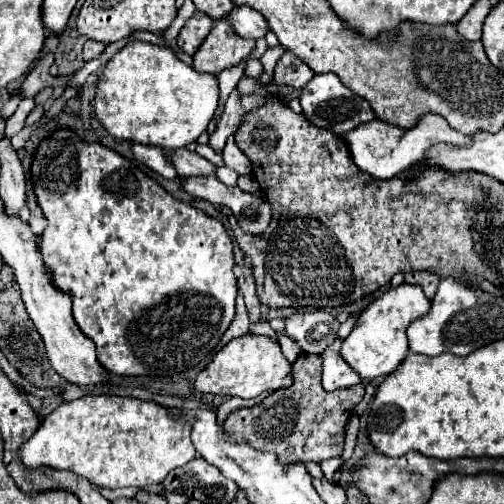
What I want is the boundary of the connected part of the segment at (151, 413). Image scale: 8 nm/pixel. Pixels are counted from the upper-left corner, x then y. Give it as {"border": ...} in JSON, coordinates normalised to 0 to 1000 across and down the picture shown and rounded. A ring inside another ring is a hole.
{"border":[[[167,784],[115,804],[83,831],[71,859],[44,883],[40,907],[52,927],[139,931],[179,958],[230,966],[290,966],[321,958],[329,942],[385,911],[377,855],[385,839],[341,823],[310,796],[230,784]]]}

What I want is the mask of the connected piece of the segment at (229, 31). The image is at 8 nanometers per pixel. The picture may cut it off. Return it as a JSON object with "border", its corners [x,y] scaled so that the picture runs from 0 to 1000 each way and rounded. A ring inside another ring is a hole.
{"border":[[[452,34],[429,38],[401,93],[385,109],[385,137],[401,145],[437,145],[448,133],[488,117],[504,97],[504,81],[464,65]]]}

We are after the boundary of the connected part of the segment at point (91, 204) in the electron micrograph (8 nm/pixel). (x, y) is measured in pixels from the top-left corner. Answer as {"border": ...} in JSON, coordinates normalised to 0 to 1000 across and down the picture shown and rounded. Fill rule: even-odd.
{"border":[[[115,252],[103,260],[99,272],[79,280],[75,296],[63,308],[60,359],[63,359],[75,407],[83,411],[83,423],[95,435],[95,450],[79,466],[79,494],[83,494],[87,518],[103,538],[103,554],[111,569],[143,589],[147,633],[155,649],[163,653],[163,661],[187,677],[194,716],[210,736],[230,740],[230,744],[325,748],[325,744],[341,744],[341,740],[357,740],[377,728],[389,728],[429,692],[437,669],[444,665],[444,657],[456,649],[464,633],[464,601],[468,601],[468,581],[472,581],[468,550],[460,542],[460,530],[464,530],[460,478],[437,435],[417,431],[413,423],[345,395],[325,371],[317,371],[306,355],[282,343],[262,319],[254,319],[238,304],[198,284],[163,280],[139,252]]]}

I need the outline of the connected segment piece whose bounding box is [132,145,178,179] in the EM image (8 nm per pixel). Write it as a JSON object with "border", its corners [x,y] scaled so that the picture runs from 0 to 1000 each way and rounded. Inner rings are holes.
{"border":[[[266,288],[262,292],[266,312],[294,327],[302,339],[310,339],[313,347],[329,351],[329,355],[345,355],[353,351],[353,343],[345,339],[345,323],[337,323],[337,312],[321,300],[321,292],[290,292],[290,288]]]}

